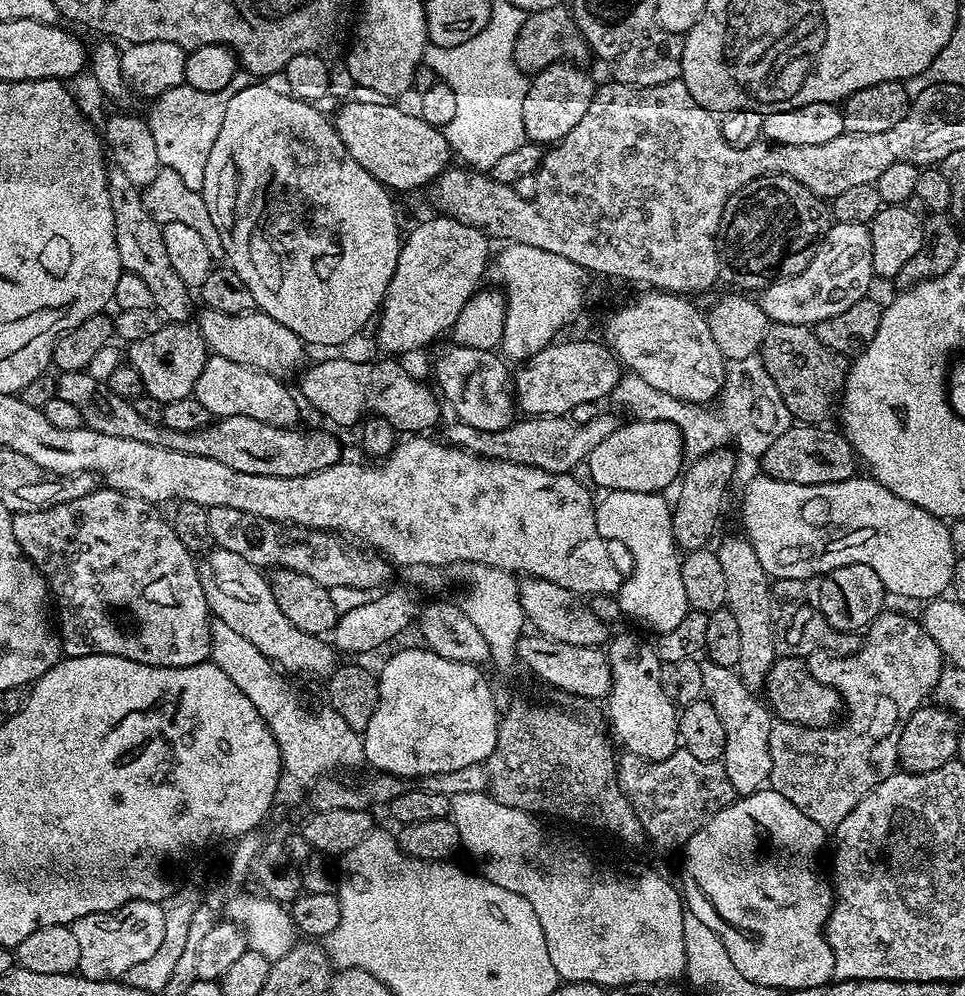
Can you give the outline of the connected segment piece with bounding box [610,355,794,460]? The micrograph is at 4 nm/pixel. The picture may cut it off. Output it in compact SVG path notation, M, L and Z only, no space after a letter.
M759 355L747 356L742 359L727 361L724 365L724 385L712 400L705 404L693 403L690 400L674 398L673 395L659 392L650 386L648 382L642 380L636 373L623 373L620 380L612 390L610 395L611 402L626 408L633 419L642 421L670 421L684 436L684 451L689 459L696 459L705 456L715 449L727 447L732 440L744 439L746 444L738 448L743 456L758 458L762 453L769 449L771 443L776 438L780 438L786 429L793 425L794 417L789 414L789 407L782 400L782 396L775 386L773 378L767 373L764 363L761 362Z

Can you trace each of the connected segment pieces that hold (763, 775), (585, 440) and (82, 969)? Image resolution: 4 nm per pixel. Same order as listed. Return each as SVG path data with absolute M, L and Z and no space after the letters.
M704 658L700 660L700 669L704 696L710 706L714 706L718 718L722 718L722 727L726 729L726 750L722 757L726 778L730 778L730 786L734 786L737 797L759 792L769 783L768 775L772 769L770 734L774 723L773 713L767 703L760 702L756 697L759 695L753 689L745 686L736 668L718 666Z
M602 411L588 421L574 421L564 416L537 416L517 419L510 426L493 432L479 432L474 426L466 426L459 422L452 422L448 428L447 439L453 445L481 456L490 456L497 460L510 460L515 464L530 464L533 468L541 468L547 472L573 471L576 463L587 461L588 455L610 434L620 429L621 417L611 416Z
M131 900L109 912L95 912L70 925L78 938L79 975L88 980L120 980L130 966L146 962L162 946L166 934L165 909L155 900Z

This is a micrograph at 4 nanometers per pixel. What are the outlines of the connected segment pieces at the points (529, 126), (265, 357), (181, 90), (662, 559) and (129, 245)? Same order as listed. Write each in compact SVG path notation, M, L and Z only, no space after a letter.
M552 64L546 70L535 73L530 81L521 109L524 137L529 143L541 146L559 143L578 124L590 106L593 91L587 89L582 93L576 92L582 80L567 64Z
M204 308L201 313L198 323L200 337L215 355L228 358L230 362L242 363L260 372L284 378L306 351L304 341L298 334L294 334L294 330L282 326L259 310L245 312L242 316L222 314L213 308Z
M240 68L231 78L229 85L222 90L200 91L183 84L155 97L149 112L146 112L146 119L153 135L154 146L157 147L161 167L181 174L182 182L185 182L190 190L200 192L205 182L206 161L219 131L222 130L222 121L230 98L257 82L258 78L252 72Z
M609 491L604 500L597 503L596 525L598 532L605 540L622 544L629 552L634 572L623 579L617 600L625 617L632 617L642 622L659 634L666 630L674 630L690 611L686 602L686 590L683 589L680 568L680 552L673 538L671 507L663 502L664 499L655 492Z
M111 165L107 171L107 193L113 211L115 246L121 269L142 278L142 282L149 287L153 307L158 312L160 310L167 321L187 323L192 310L192 292L170 264L161 236L162 226L146 210L141 189L126 176L126 172L116 165Z

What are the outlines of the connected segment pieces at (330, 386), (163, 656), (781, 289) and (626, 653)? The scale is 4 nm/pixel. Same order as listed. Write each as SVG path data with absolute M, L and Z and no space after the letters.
M384 359L388 360L320 360L301 374L299 395L305 405L308 403L336 424L359 425L369 416L381 416L400 434L424 434L432 430L428 428L440 420L441 401L437 393L415 380L396 361L399 359Z
M107 486L97 487L95 492L86 494L84 498L74 498L74 502L55 504L41 512L18 512L12 517L14 526L14 538L18 546L24 551L24 555L32 561L32 564L44 576L48 582L54 604L60 607L60 620L58 616L58 635L65 657L90 656L121 656L134 662L142 662L159 668L181 668L182 666L194 666L203 664L211 654L211 640L209 637L210 613L206 594L202 594L202 582L200 581L200 569L197 561L192 561L193 553L178 538L173 525L160 517L160 512L151 500L143 500L137 496L131 496L125 492L116 492Z
M833 223L832 229L825 239L821 240L816 253L812 256L810 266L802 270L802 274L794 274L790 278L776 280L759 293L758 303L767 314L772 324L807 324L815 326L826 318L834 318L834 314L842 314L842 310L854 306L854 302L865 299L869 295L868 287L874 281L872 271L872 233L869 225Z
M620 632L611 637L606 651L612 671L612 688L608 691L606 705L616 731L615 739L620 739L634 755L641 756L641 761L670 758L670 754L678 751L678 708L662 690L659 678L662 661L655 647L649 641L647 644L639 640L632 632Z

